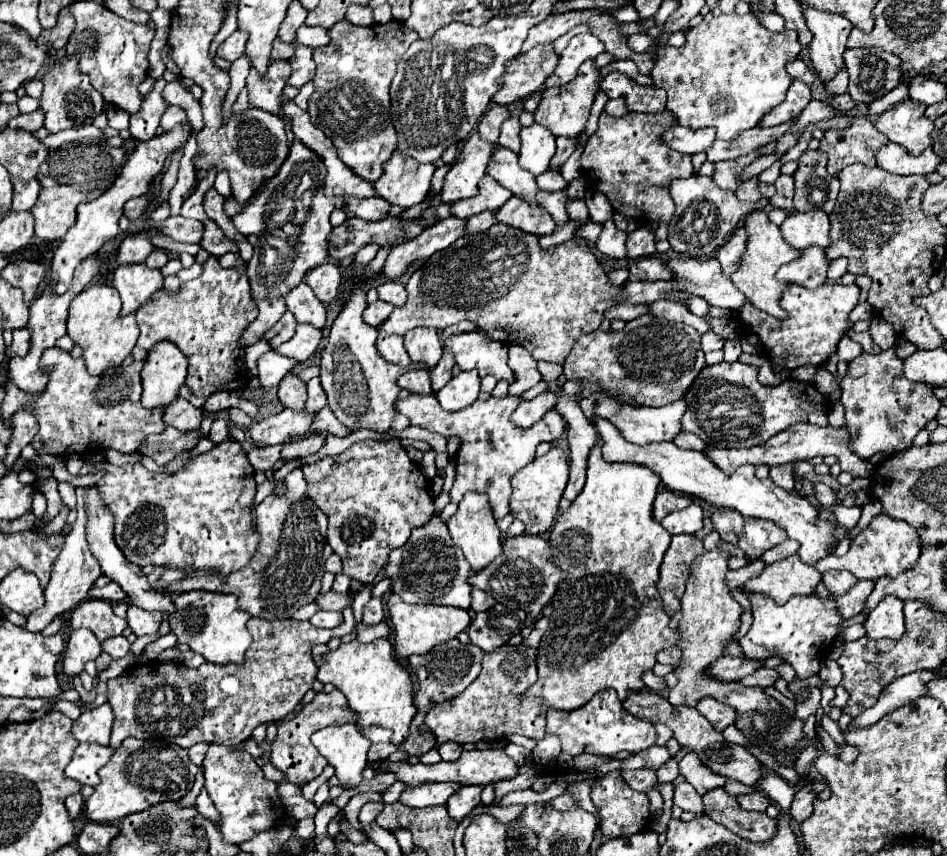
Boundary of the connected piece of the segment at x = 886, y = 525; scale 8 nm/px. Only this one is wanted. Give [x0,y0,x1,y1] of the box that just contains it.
[816,514,922,580]

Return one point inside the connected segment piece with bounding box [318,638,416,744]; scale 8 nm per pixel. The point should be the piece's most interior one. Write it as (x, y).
(379, 690)

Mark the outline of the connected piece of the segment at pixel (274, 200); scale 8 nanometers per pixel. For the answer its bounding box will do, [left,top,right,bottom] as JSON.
[234,182,342,344]

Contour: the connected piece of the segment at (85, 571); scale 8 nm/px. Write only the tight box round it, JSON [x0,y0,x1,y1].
[22,488,102,632]

